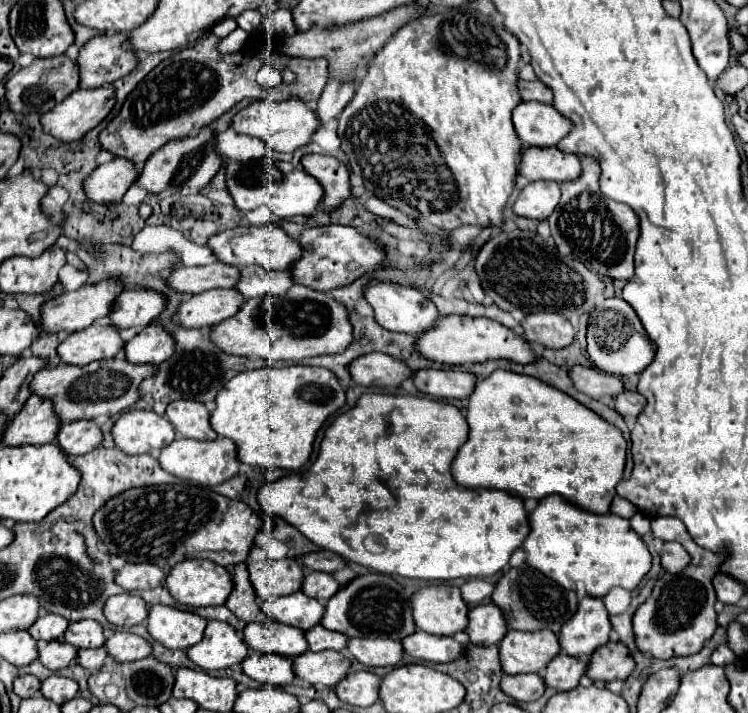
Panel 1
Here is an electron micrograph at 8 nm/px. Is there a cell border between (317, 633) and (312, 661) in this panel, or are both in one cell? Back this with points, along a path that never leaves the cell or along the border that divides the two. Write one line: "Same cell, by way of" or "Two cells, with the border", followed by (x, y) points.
Two cells, with the border (308, 650), (311, 650), (312, 652), (321, 652), (324, 650), (337, 650), (338, 652), (346, 652)

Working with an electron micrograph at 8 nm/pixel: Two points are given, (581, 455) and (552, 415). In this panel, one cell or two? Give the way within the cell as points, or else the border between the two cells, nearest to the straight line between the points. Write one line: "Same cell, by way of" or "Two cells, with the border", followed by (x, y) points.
Same cell, by way of (581, 450), (571, 439), (560, 412)

